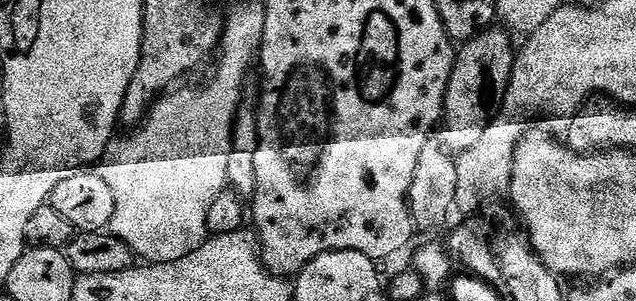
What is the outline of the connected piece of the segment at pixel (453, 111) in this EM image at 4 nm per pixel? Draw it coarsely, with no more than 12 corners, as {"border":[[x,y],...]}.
{"border":[[486,29],[456,52],[444,114],[488,120],[513,76],[515,46]]}

